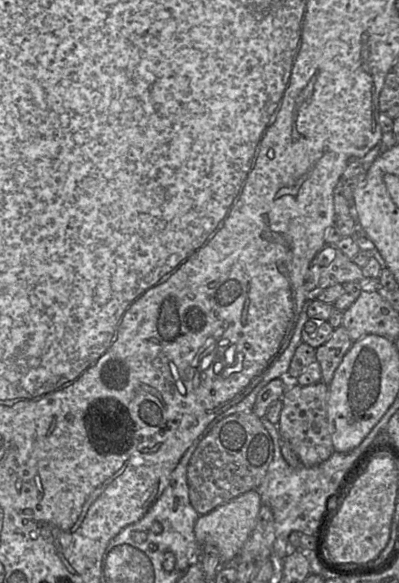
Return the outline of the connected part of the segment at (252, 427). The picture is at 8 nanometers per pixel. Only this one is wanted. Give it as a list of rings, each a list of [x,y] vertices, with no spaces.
[[[243,412],[221,420],[199,443],[187,468],[189,499],[199,515],[206,515],[234,498],[255,490],[273,460],[270,434],[254,412]]]

